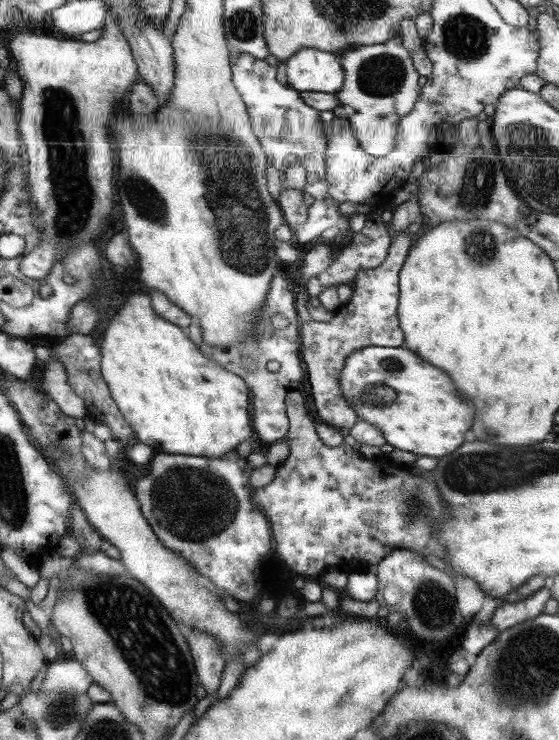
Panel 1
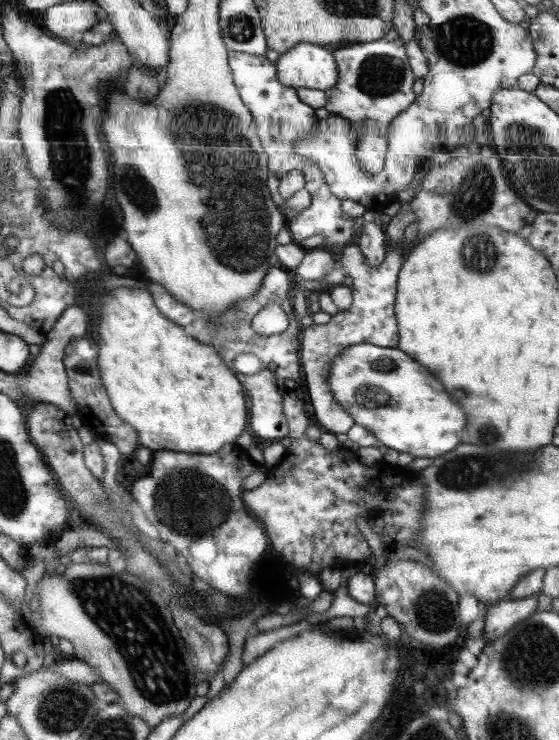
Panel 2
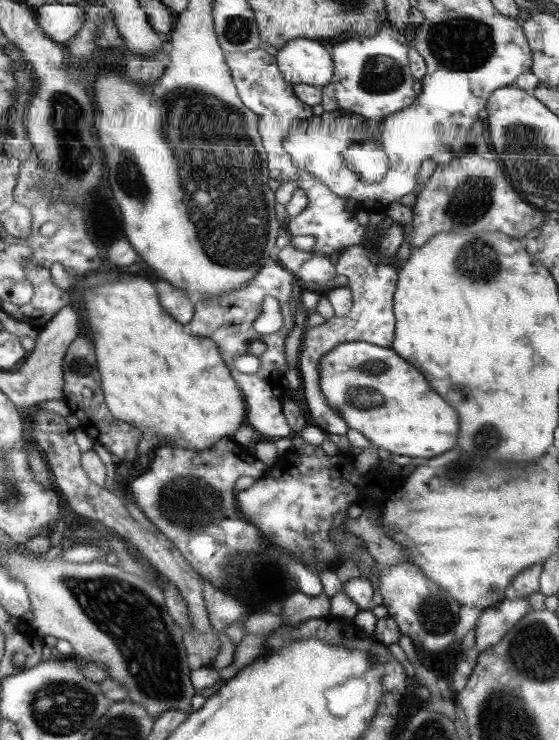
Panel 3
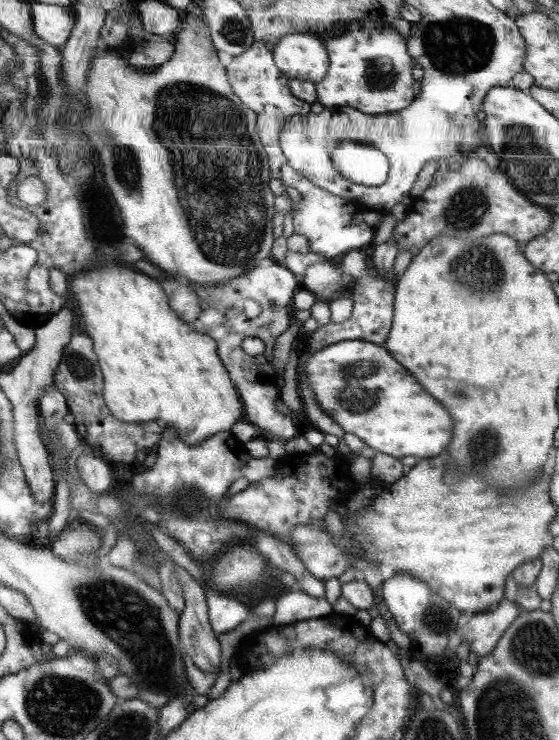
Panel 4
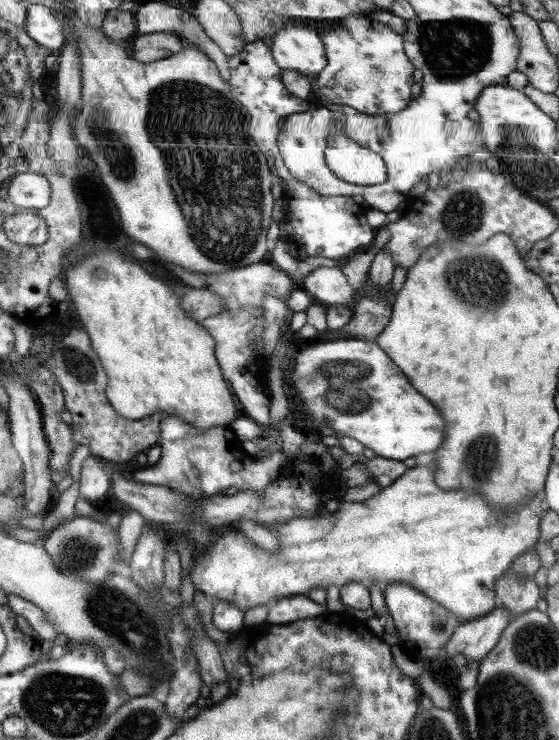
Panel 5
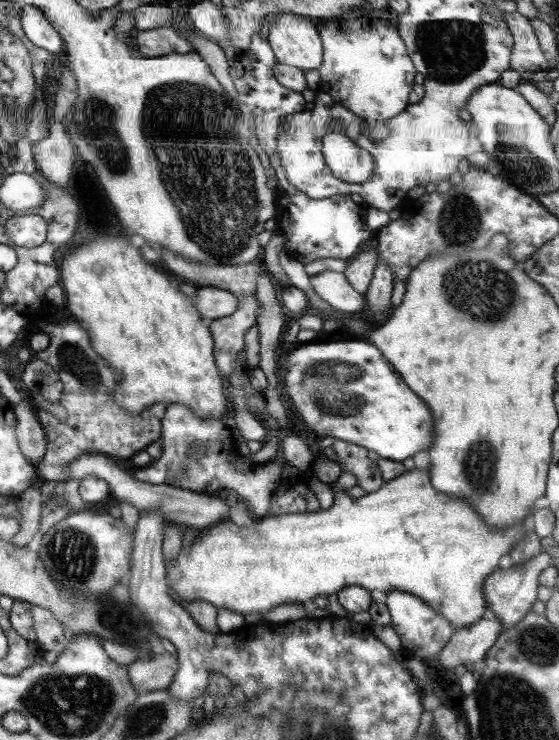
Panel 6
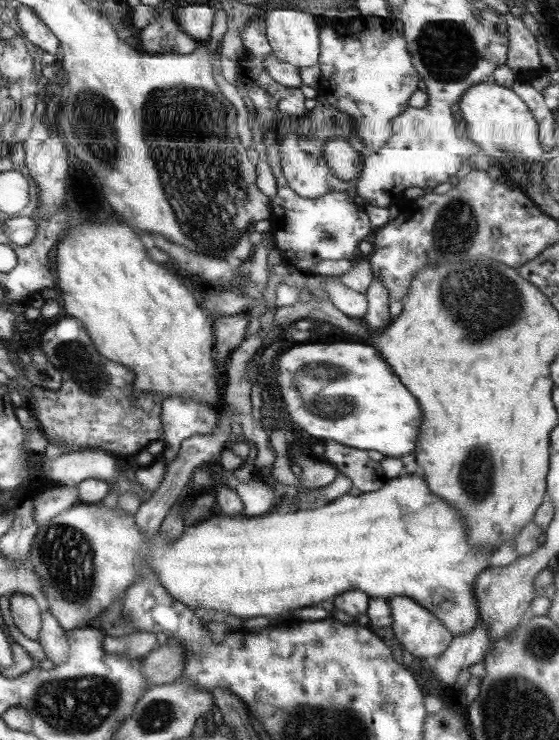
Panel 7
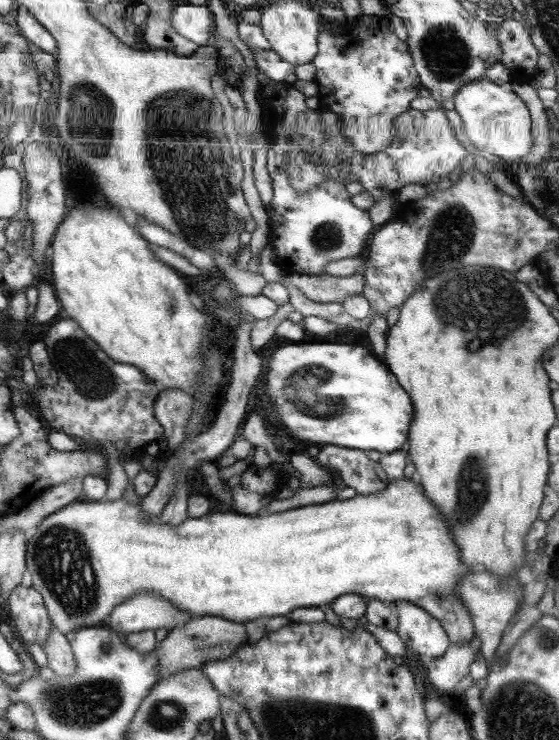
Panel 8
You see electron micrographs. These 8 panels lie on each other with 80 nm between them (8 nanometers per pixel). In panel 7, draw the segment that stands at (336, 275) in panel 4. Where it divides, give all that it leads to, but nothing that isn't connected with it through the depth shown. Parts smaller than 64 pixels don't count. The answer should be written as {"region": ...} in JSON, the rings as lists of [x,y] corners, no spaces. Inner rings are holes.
{"region":[[[325,277],[325,289],[328,293],[328,301],[344,315],[356,320],[362,320],[366,315],[368,300],[365,294],[346,288],[337,277]]]}

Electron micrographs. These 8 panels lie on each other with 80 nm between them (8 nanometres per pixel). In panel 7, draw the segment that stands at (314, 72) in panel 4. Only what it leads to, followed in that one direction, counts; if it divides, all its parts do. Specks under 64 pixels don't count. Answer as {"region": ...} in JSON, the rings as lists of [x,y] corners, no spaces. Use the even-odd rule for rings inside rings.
{"region":[[[288,7],[265,12],[263,19],[269,45],[278,60],[293,64],[299,69],[304,66],[310,69],[317,64],[320,54],[320,28],[316,23],[316,15],[302,9]]]}

